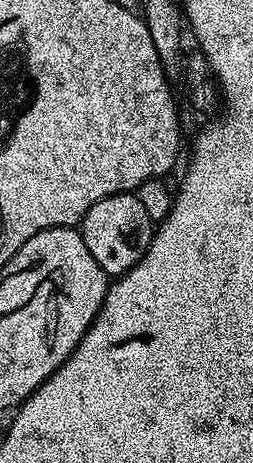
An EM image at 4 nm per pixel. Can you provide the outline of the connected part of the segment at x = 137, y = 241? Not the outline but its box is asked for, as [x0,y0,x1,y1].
[79,193,155,279]

